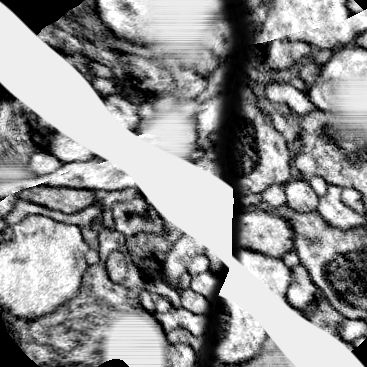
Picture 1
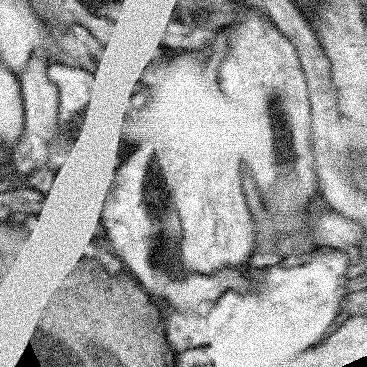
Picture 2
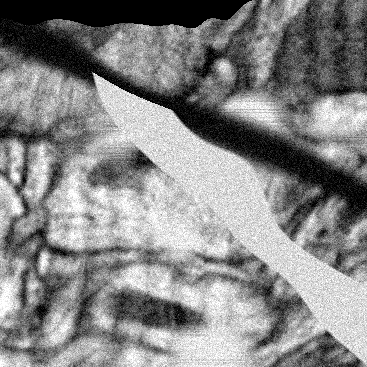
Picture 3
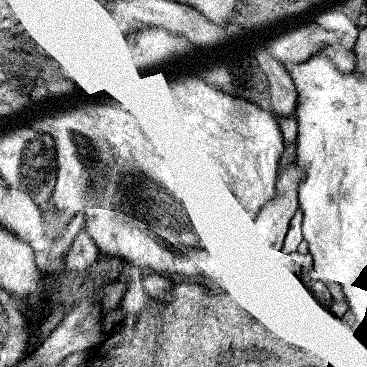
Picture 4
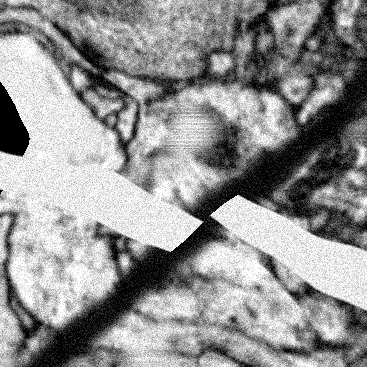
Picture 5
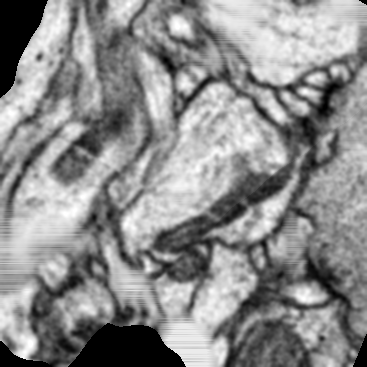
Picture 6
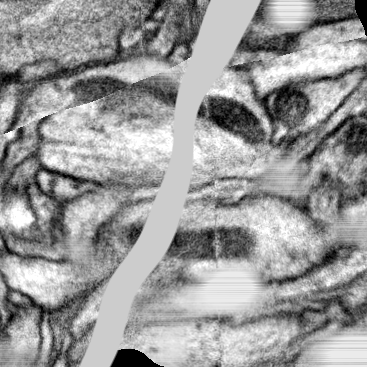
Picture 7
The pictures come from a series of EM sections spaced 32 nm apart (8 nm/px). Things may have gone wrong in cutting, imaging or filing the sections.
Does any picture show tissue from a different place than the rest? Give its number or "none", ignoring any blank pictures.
1

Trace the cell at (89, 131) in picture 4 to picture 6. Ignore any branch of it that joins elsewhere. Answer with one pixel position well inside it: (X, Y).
(209, 192)

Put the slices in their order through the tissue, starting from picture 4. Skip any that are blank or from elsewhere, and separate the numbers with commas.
4, 5, 2, 3, 7, 6

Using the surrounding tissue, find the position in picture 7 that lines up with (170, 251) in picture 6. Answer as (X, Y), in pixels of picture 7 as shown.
(259, 124)

